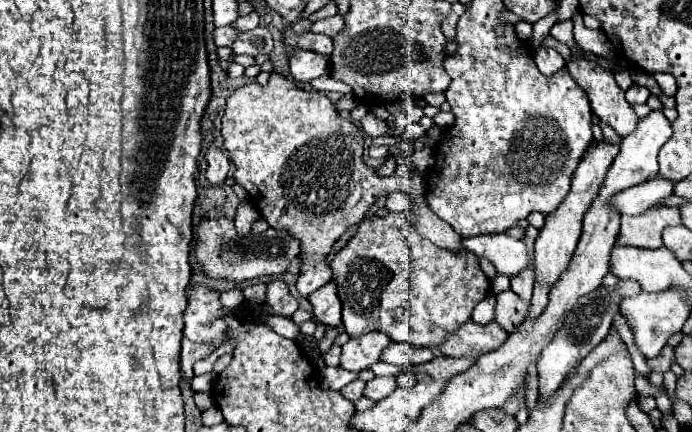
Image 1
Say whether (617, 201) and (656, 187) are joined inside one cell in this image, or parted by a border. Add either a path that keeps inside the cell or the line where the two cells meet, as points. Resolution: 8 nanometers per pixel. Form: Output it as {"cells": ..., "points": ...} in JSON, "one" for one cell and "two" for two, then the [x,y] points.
{"cells":"one","points":[[637,198]]}

